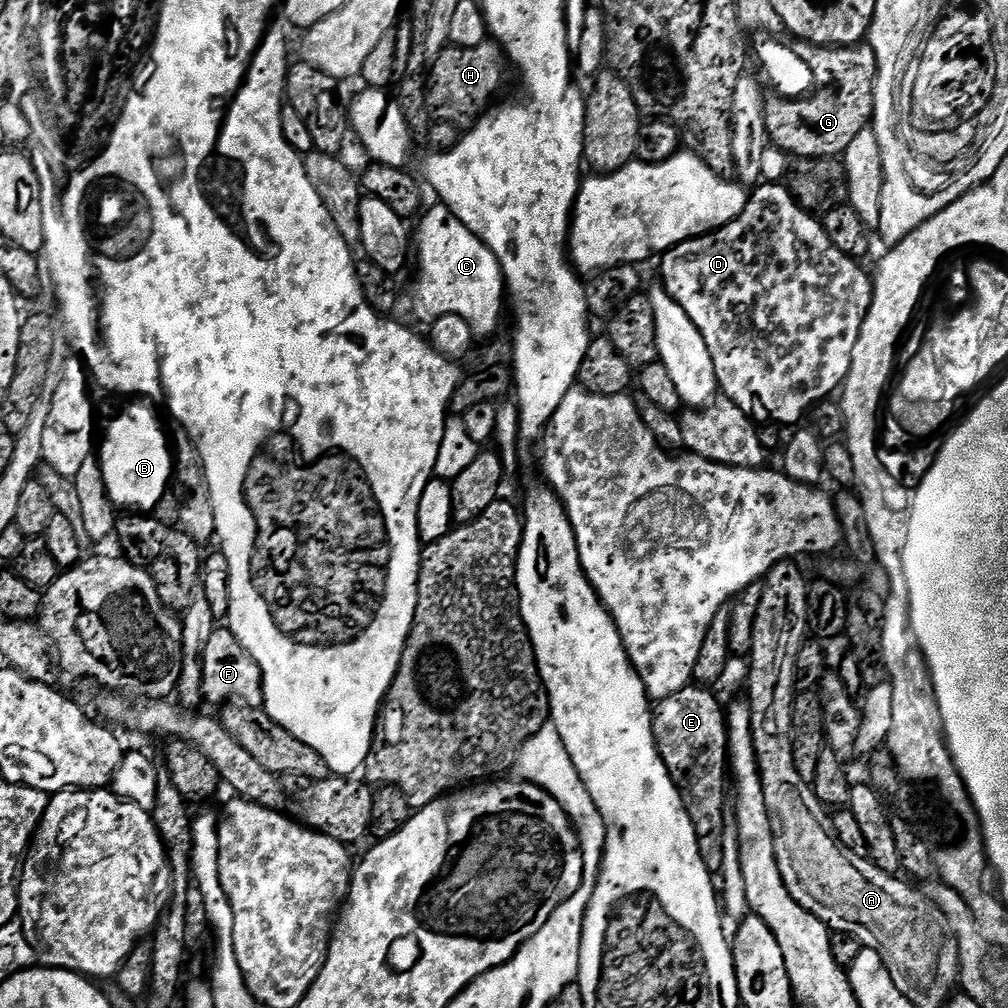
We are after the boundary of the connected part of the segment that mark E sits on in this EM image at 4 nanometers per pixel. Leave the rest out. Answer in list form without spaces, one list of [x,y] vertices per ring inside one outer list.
[[[689,686],[683,688],[682,690],[678,690],[678,694],[670,694],[670,698],[666,698],[665,700],[659,701],[655,705],[653,714],[652,714],[652,729],[654,730],[654,734],[656,735],[656,749],[660,752],[660,760],[666,766],[666,770],[670,774],[670,778],[672,781],[676,783],[676,788],[680,791],[680,797],[682,798],[682,802],[686,806],[686,814],[690,814],[690,822],[694,826],[694,830],[696,831],[696,836],[700,840],[700,853],[702,854],[702,862],[706,862],[706,870],[713,874],[718,874],[722,870],[722,842],[724,841],[724,833],[726,831],[726,825],[724,825],[724,776],[726,780],[726,773],[729,771],[730,768],[730,757],[728,754],[728,721],[726,719],[726,708],[725,705],[720,705],[720,700],[718,697],[715,696],[713,689],[708,686]]]

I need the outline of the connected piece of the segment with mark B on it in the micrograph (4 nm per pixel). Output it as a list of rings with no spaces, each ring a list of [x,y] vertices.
[[[144,402],[129,404],[132,405],[109,426],[108,433],[105,436],[103,433],[98,459],[104,485],[113,505],[148,514],[163,502],[168,492],[168,483],[173,483],[174,448],[154,409],[147,408]]]

